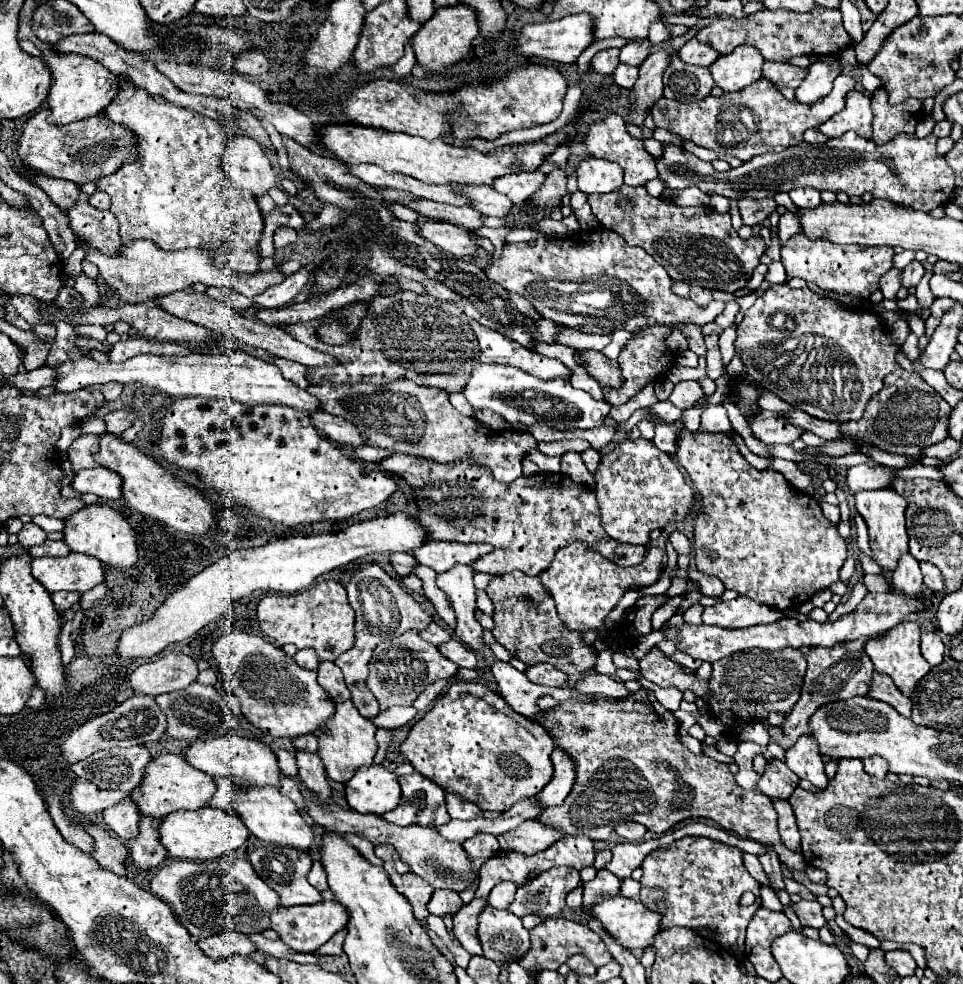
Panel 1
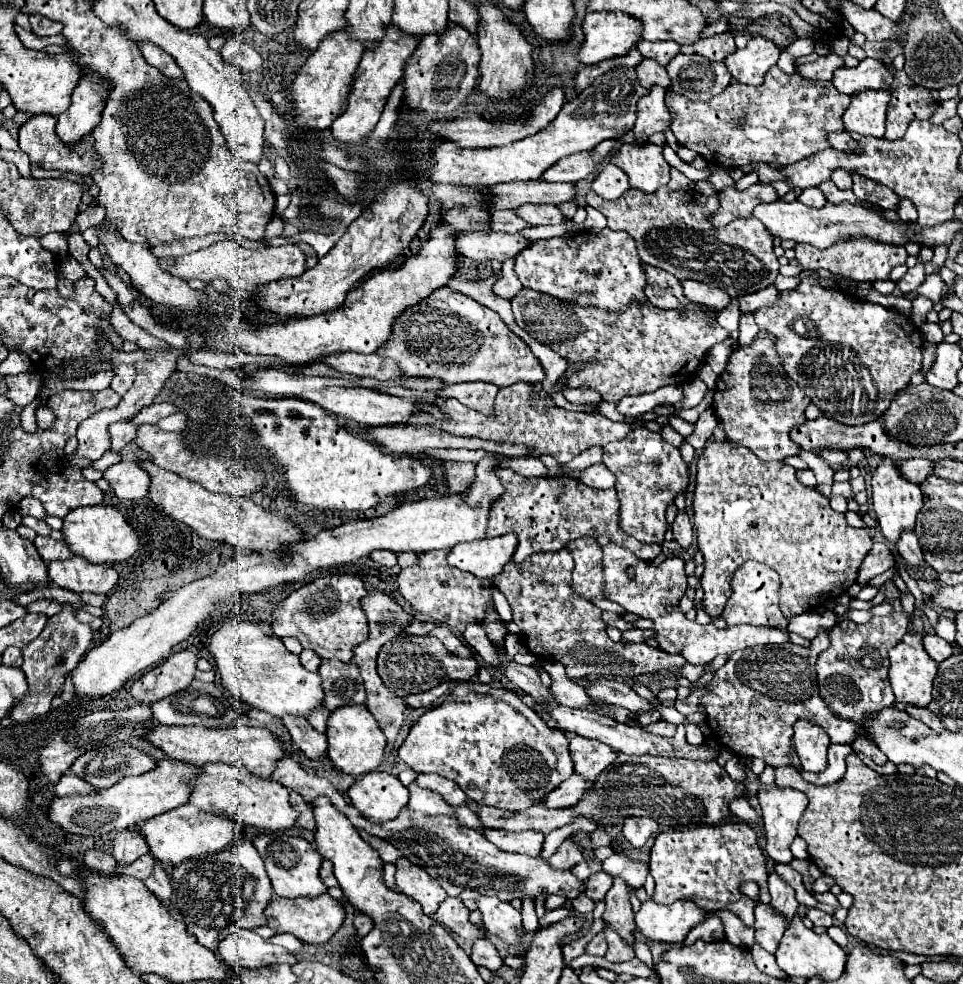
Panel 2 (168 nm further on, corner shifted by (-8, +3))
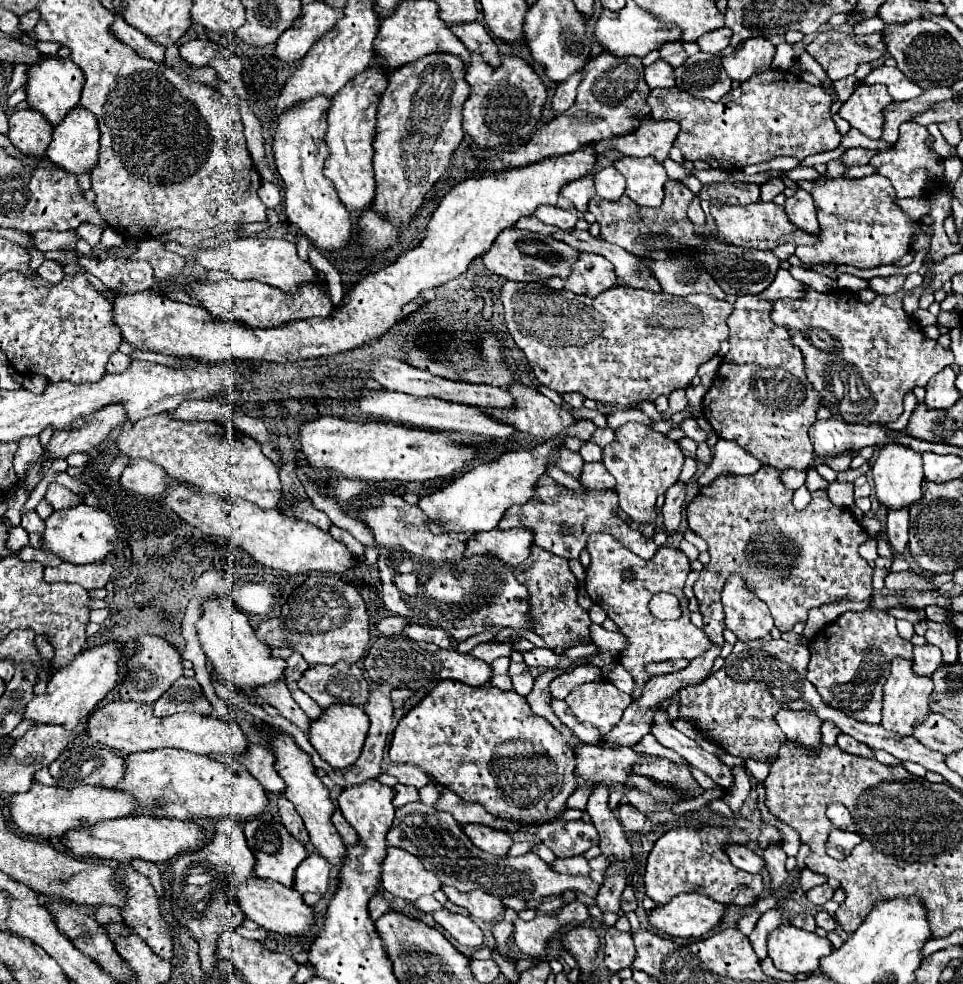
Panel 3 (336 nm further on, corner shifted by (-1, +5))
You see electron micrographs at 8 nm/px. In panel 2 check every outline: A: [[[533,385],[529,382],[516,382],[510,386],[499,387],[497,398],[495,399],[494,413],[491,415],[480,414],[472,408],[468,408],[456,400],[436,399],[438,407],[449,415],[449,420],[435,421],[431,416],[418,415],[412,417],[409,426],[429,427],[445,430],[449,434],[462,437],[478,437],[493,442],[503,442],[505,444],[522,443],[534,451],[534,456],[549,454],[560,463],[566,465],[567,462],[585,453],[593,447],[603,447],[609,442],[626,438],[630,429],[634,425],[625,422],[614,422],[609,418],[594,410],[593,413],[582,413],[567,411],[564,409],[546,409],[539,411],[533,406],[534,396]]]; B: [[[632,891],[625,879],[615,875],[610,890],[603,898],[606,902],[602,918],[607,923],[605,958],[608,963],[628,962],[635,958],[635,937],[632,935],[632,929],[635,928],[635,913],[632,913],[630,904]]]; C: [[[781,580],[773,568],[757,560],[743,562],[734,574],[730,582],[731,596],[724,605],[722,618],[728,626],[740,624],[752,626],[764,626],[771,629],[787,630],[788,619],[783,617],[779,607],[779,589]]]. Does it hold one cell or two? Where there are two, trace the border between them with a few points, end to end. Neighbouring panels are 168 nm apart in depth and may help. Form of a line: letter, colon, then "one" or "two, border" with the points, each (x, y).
A: one
B: two, border (607, 927), (611, 927), (632, 945)
C: one

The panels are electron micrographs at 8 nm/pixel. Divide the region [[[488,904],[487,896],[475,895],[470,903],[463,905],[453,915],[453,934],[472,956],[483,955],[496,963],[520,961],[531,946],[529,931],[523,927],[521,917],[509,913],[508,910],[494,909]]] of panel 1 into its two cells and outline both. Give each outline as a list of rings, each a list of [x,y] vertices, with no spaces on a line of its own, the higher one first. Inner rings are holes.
[[[475,895],[470,903],[466,903],[453,915],[452,931],[460,941],[460,945],[470,955],[483,955],[483,949],[477,935],[477,927],[480,913],[488,907],[488,897]]]
[[[491,906],[480,913],[477,935],[483,957],[496,963],[518,962],[531,946],[529,931],[523,927],[521,917]]]

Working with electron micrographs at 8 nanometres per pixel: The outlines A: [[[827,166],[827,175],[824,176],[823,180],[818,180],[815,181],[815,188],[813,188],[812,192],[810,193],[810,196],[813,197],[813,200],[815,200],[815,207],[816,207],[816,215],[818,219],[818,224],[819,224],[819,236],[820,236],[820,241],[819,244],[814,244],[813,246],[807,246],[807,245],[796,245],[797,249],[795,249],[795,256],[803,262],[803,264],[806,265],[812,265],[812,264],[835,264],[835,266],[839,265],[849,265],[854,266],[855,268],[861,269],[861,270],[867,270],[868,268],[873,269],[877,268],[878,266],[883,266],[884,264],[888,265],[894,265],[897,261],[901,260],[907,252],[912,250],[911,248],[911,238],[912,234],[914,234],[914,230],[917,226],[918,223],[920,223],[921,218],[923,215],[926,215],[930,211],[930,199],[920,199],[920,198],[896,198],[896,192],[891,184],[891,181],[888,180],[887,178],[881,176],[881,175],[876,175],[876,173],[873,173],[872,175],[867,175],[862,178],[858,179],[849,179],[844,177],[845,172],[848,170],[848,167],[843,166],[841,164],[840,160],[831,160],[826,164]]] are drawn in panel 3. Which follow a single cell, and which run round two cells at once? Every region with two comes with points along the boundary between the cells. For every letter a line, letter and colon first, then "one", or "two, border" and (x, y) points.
A: two, border (896, 198), (894, 203), (917, 223)

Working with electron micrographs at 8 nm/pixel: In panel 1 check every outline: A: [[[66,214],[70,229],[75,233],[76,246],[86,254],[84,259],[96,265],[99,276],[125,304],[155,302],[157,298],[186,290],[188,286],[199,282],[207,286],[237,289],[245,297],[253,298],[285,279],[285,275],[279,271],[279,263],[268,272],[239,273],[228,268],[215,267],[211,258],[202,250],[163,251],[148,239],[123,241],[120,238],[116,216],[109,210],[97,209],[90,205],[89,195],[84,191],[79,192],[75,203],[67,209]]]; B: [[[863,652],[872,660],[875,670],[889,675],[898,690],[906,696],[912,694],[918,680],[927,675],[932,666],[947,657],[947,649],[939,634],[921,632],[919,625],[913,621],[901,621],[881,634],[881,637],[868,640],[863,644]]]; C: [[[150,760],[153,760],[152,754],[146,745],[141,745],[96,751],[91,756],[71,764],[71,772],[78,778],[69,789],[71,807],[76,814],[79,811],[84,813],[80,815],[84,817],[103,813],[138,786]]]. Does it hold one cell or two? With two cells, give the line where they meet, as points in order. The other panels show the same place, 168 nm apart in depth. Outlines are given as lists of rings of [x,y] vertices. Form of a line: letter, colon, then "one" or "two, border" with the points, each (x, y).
A: two, border (75, 237), (78, 236), (104, 252), (111, 253), (115, 252), (124, 241)
B: two, border (921, 632), (920, 651), (923, 658), (931, 666)
C: two, border (78, 779), (89, 780), (104, 789), (119, 789), (127, 794)

